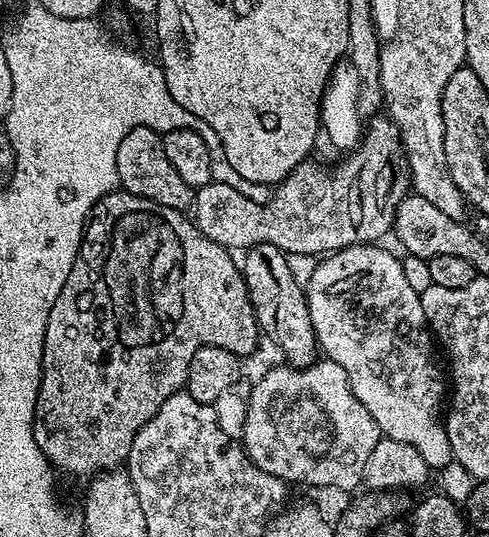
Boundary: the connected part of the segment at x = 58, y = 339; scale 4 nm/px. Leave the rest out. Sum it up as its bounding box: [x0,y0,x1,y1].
[33,190,259,478]

